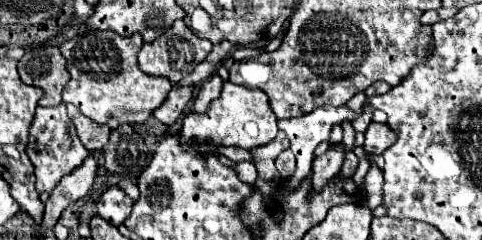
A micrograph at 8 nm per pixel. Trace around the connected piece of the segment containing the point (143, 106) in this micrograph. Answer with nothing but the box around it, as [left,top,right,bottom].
[61,31,173,129]

